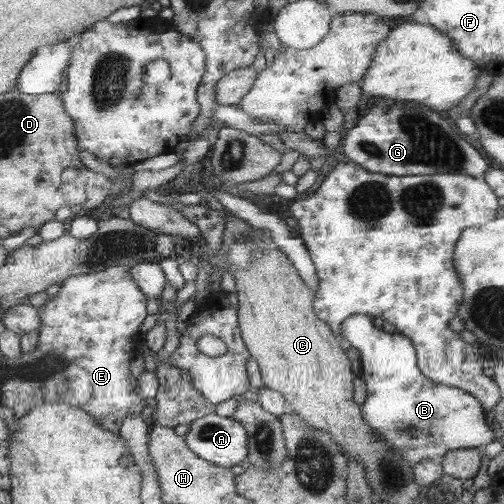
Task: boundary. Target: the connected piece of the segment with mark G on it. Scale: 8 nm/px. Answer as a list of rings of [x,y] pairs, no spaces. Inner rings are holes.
[[[409,102],[405,106],[386,106],[378,103],[368,113],[354,117],[352,128],[341,142],[349,160],[373,173],[391,176],[419,176],[419,174],[486,174],[489,162],[470,144],[469,138],[457,125],[445,120],[439,112],[427,106]]]

